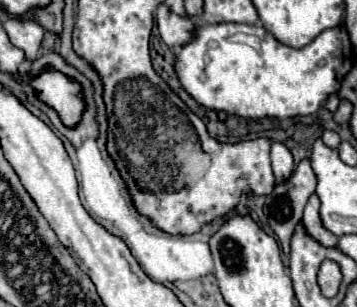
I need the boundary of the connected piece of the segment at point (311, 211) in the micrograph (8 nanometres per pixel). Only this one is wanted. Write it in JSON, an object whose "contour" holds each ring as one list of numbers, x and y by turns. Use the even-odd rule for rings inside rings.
{"contour":[[311,195,305,207,305,215,303,215,303,227,307,231,309,237,313,237,315,241,319,241,323,247,337,247,339,239,329,233,327,229,323,229,321,219,319,219,319,199,317,195]]}

